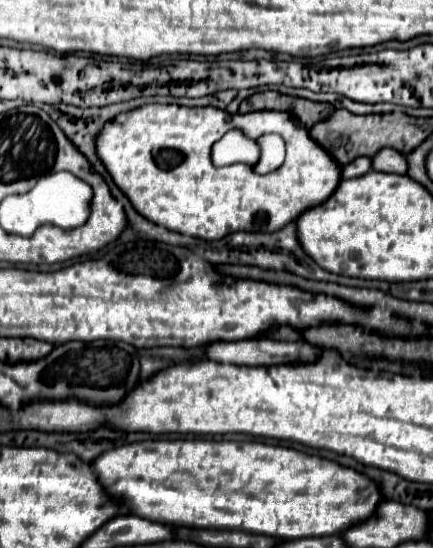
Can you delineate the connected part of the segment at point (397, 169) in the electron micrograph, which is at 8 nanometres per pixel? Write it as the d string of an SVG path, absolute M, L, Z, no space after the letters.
M382 148L372 156L372 170L404 174L404 156L392 148Z

